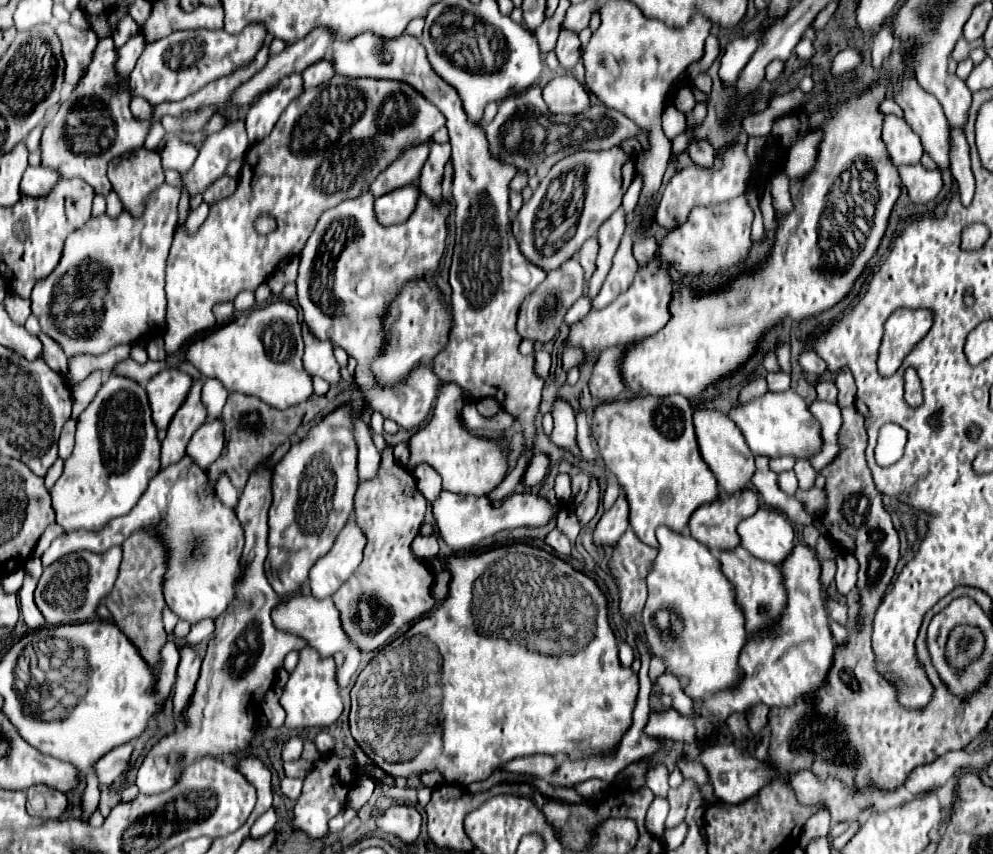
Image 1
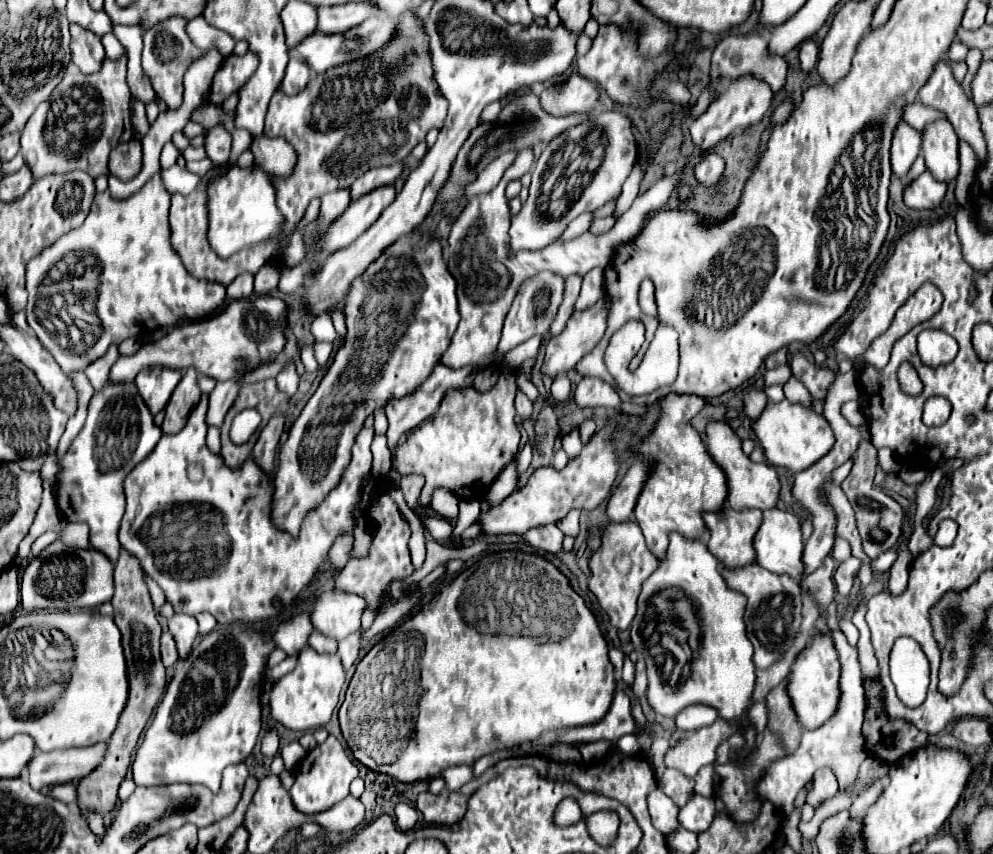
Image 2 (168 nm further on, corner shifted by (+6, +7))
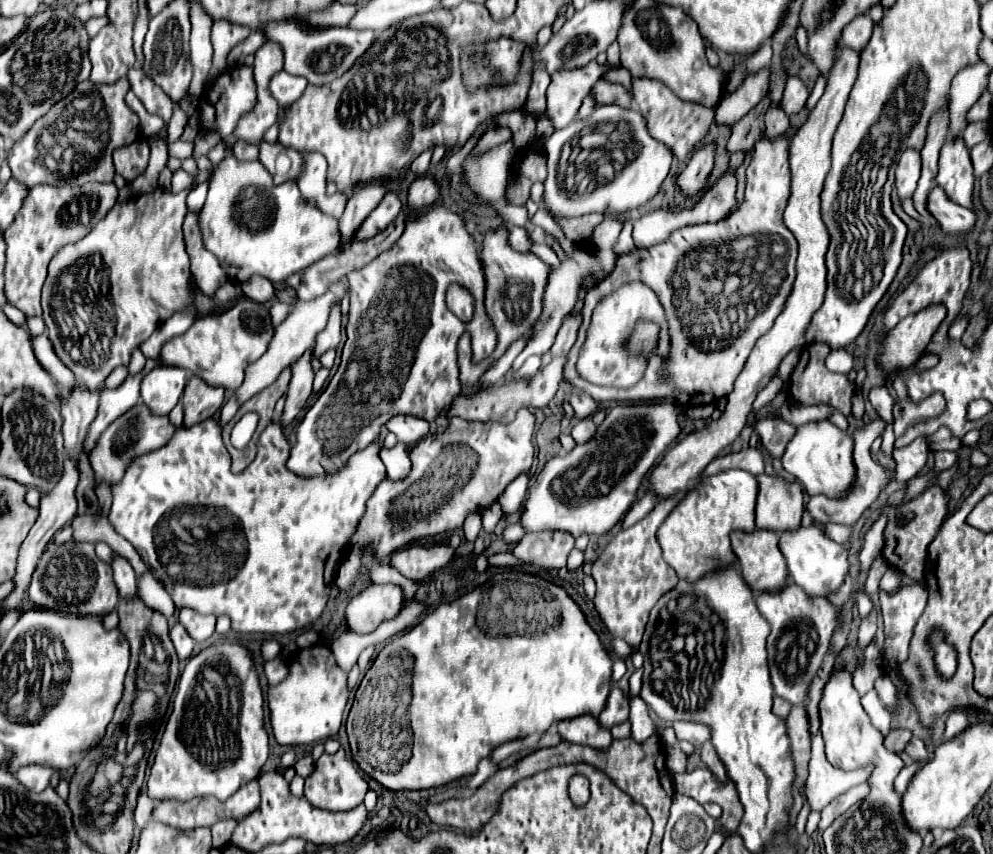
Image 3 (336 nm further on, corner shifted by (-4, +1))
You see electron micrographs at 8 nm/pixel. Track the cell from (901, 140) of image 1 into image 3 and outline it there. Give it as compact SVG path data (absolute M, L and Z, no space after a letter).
M915 149L903 151L895 169L895 187L897 187L897 195L901 201L913 195L917 181L919 181L919 171L921 171L919 151Z

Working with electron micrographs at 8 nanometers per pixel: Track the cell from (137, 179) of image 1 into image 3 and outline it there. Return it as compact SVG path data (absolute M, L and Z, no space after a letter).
M145 139L133 141L131 145L119 147L113 151L115 171L125 177L125 181L133 181L141 171L147 167L149 159L149 145Z

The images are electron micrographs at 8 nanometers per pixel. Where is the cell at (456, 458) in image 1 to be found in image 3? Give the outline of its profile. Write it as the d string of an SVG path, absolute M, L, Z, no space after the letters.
M523 407L507 425L453 419L445 433L427 435L409 451L411 473L401 481L381 481L369 497L351 547L369 545L375 559L383 561L415 539L461 529L469 513L491 507L513 479L531 469L533 427L535 415Z

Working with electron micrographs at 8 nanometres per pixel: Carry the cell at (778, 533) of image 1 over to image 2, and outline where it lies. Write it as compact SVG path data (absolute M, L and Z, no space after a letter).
M765 509L763 511L763 521L755 533L753 547L757 553L757 563L763 565L765 569L773 573L785 573L793 579L799 579L799 573L803 569L801 553L803 553L803 539L801 539L801 527L799 527L799 517L793 511L783 511L783 509Z

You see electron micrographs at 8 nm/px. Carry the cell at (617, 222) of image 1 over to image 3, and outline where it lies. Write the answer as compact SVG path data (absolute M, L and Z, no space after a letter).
M533 245L531 253L535 253L541 261L545 261L551 268L557 268L561 264L557 253L551 247L547 247L547 245Z

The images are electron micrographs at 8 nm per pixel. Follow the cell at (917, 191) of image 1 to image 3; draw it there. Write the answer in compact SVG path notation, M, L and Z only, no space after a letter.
M935 187L929 195L929 211L939 221L941 229L949 235L967 235L977 223L977 215L971 209L963 209L957 203L951 203L943 189Z

